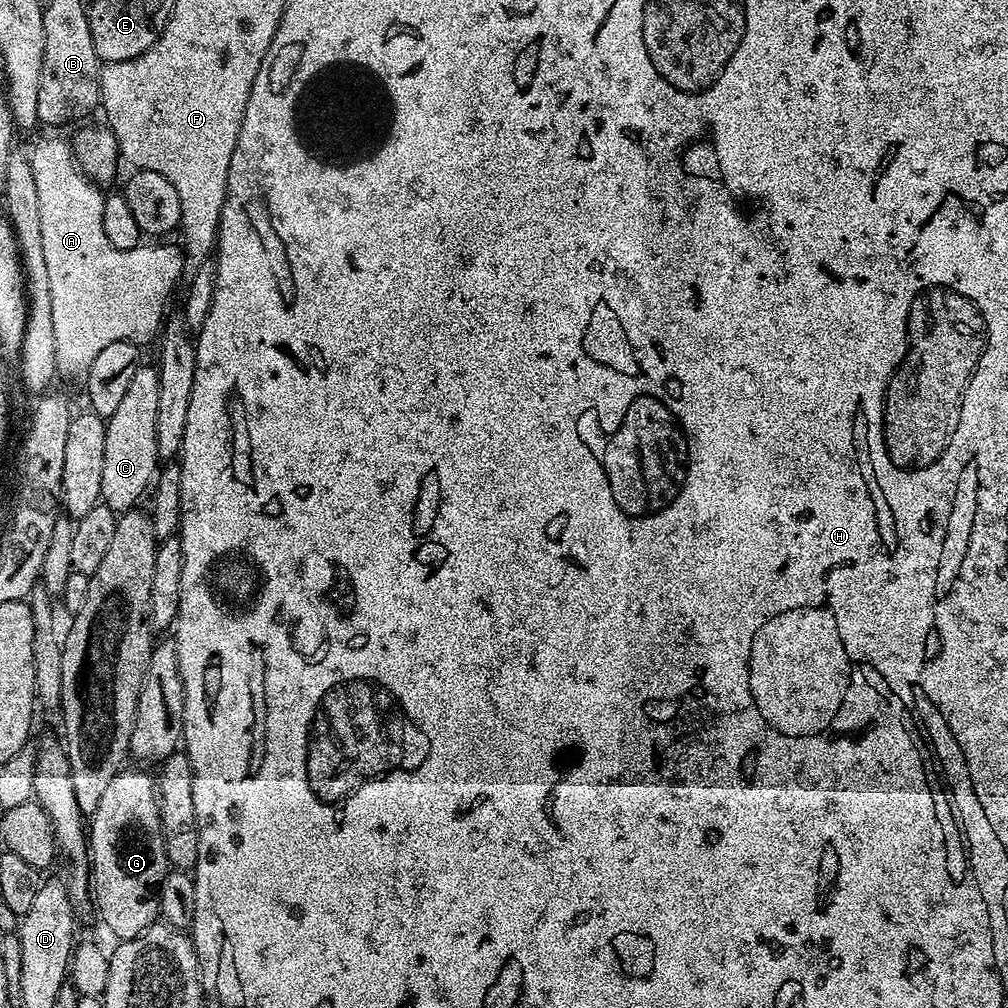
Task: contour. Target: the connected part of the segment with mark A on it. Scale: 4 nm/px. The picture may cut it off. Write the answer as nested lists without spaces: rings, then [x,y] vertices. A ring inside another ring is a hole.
[[[44,140],[36,149],[31,149],[31,161],[34,172],[35,185],[38,188],[39,201],[39,217],[42,218],[42,243],[43,253],[46,256],[46,267],[48,277],[50,277],[51,291],[51,309],[54,318],[54,337],[57,346],[57,373],[61,377],[76,376],[87,373],[88,367],[94,362],[94,358],[98,358],[98,354],[102,350],[106,350],[106,346],[110,346],[110,342],[118,342],[119,340],[129,340],[131,344],[137,346],[145,346],[157,339],[158,333],[161,331],[162,325],[166,319],[166,311],[164,307],[168,304],[168,295],[176,288],[176,283],[181,283],[184,274],[184,249],[172,244],[164,244],[168,242],[144,242],[139,248],[134,250],[116,250],[110,244],[110,238],[106,236],[106,229],[102,226],[102,208],[104,206],[105,193],[93,181],[89,180],[80,170],[76,157],[72,154],[71,143],[65,140]]]

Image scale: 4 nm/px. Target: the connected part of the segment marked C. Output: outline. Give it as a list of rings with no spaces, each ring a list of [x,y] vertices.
[[[137,367],[126,395],[114,414],[107,417],[106,455],[102,457],[102,490],[100,499],[117,514],[133,511],[144,491],[157,478],[158,465],[158,384],[159,371],[155,367]]]

